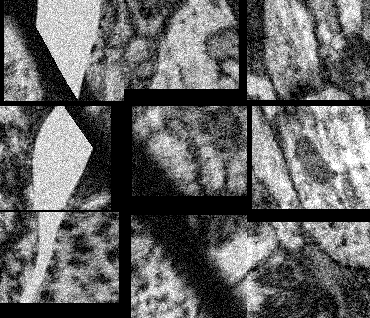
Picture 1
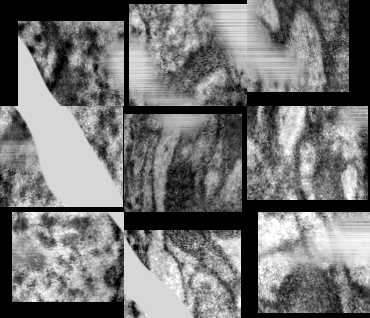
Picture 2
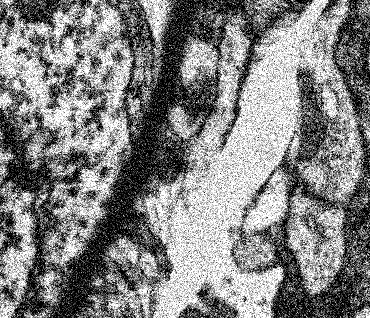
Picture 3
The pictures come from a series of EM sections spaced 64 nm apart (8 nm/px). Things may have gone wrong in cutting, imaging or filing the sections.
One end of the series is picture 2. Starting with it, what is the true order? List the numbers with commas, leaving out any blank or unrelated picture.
2, 3, 1

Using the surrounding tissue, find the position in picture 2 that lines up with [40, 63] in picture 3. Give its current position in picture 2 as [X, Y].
[17, 269]

